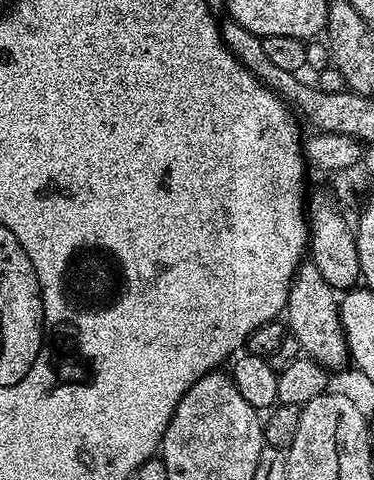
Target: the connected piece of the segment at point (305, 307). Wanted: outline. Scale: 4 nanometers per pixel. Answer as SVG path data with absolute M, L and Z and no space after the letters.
M303 260L290 282L284 322L289 333L299 342L301 353L313 362L320 363L330 372L335 372L334 370L340 369L344 364L347 365L350 357L338 311L339 305L339 295L328 284L328 280L324 280L320 268L316 268L314 262Z

